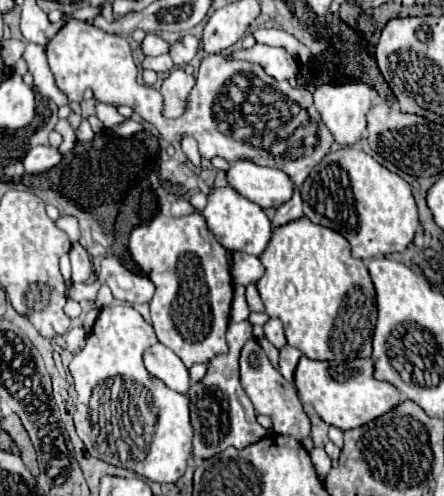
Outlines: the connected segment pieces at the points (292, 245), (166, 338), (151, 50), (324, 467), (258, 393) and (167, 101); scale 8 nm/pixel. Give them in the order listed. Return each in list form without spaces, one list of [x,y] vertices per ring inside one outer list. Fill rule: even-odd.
[[[307,216],[303,218],[297,218],[297,220],[291,220],[283,226],[277,226],[273,228],[273,234],[271,234],[271,240],[265,248],[265,252],[259,256],[261,264],[265,266],[265,274],[257,280],[257,290],[261,294],[261,300],[265,304],[265,312],[271,316],[271,318],[279,318],[285,326],[285,336],[287,336],[287,342],[295,348],[299,348],[307,358],[311,360],[355,360],[355,358],[369,358],[371,356],[371,336],[373,336],[373,328],[375,328],[375,320],[377,320],[377,306],[375,306],[375,288],[373,288],[373,282],[369,278],[369,270],[367,266],[363,264],[363,260],[357,260],[351,256],[351,246],[349,242],[335,230],[331,228],[325,228],[325,226],[319,226],[319,224],[313,224]]]
[[[199,212],[179,218],[157,214],[149,224],[133,228],[129,252],[155,284],[151,322],[159,342],[171,348],[187,368],[225,352],[225,330],[233,298],[229,252],[209,234],[205,218]]]
[[[147,34],[145,40],[141,42],[141,52],[145,56],[159,56],[159,54],[165,54],[167,50],[169,50],[169,44],[153,34]]]
[[[313,448],[309,454],[311,454],[311,460],[313,460],[313,464],[315,464],[315,470],[317,470],[319,478],[325,480],[327,472],[331,470],[331,458],[327,456],[327,452],[325,452],[323,448]]]
[[[249,338],[245,342],[245,346],[241,350],[239,364],[241,364],[241,386],[243,386],[243,390],[251,398],[255,410],[259,414],[265,414],[271,418],[273,430],[277,434],[287,434],[287,436],[293,436],[297,440],[303,440],[305,436],[309,436],[311,424],[309,424],[309,418],[303,412],[303,406],[297,398],[295,386],[279,374],[279,370],[269,362],[267,354],[263,352],[263,348],[257,344],[255,338]]]
[[[175,68],[161,84],[159,92],[163,96],[163,116],[177,118],[185,110],[185,98],[193,88],[195,78],[189,76],[183,68]]]

